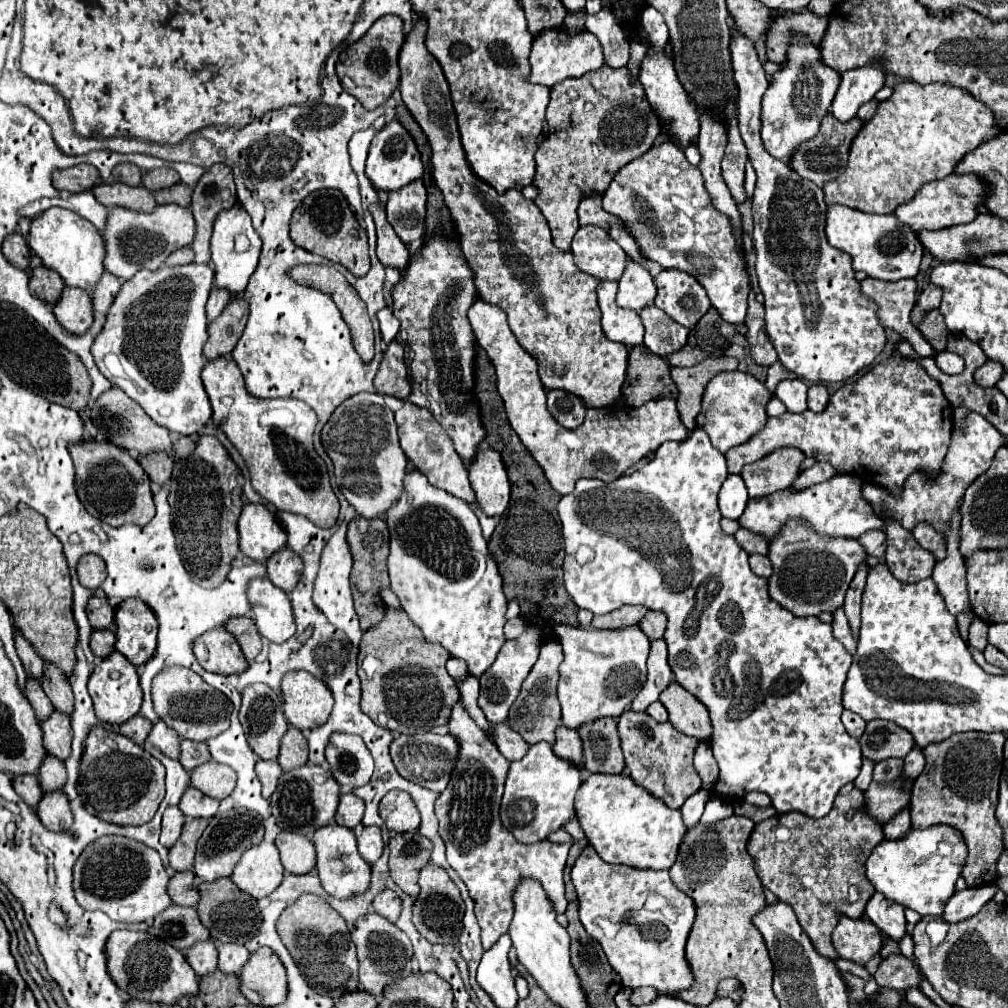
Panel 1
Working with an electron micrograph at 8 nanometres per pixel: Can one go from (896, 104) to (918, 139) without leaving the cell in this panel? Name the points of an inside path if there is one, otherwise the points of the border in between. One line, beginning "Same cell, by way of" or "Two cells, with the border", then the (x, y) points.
Same cell, by way of (912, 122)

